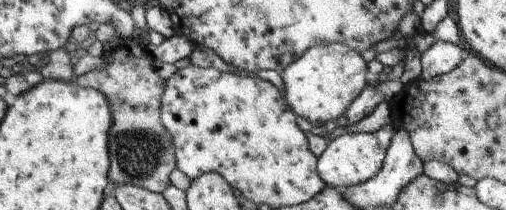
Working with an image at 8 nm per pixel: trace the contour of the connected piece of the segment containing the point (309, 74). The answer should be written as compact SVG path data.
M347 44L316 45L282 71L284 99L288 100L288 105L296 115L304 117L313 125L332 126L367 87L366 72L367 62L360 52Z

